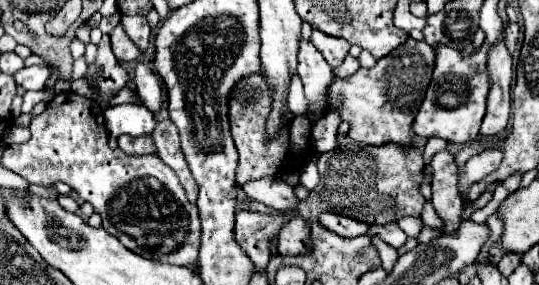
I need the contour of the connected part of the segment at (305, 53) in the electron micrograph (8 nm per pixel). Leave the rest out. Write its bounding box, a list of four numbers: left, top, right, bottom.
[299,38,333,120]

